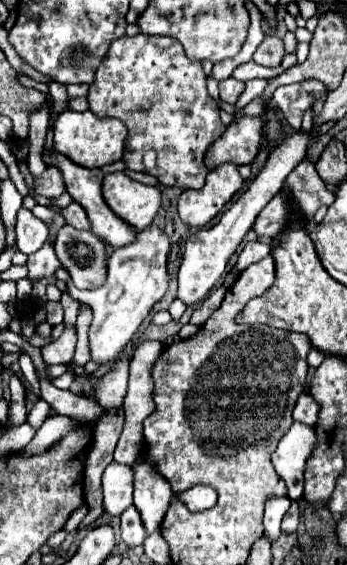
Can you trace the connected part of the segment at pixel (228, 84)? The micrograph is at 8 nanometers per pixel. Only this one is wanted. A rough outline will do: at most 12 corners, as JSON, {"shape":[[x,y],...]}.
{"shape":[[234,78],[220,82],[220,100],[236,104],[246,84]]}

